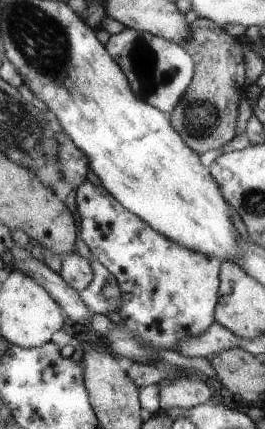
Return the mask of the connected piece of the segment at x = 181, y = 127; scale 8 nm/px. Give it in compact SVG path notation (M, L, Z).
M197 17L193 21L192 34L189 39L185 39L182 46L185 51L192 55L195 60L195 77L187 89L184 98L181 99L176 109L170 112L172 126L183 136L185 143L193 151L205 153L205 151L219 149L227 141L231 141L237 135L237 105L241 99L241 91L245 87L245 57L241 45L237 43L237 38L229 35L224 27L213 23L203 17Z

